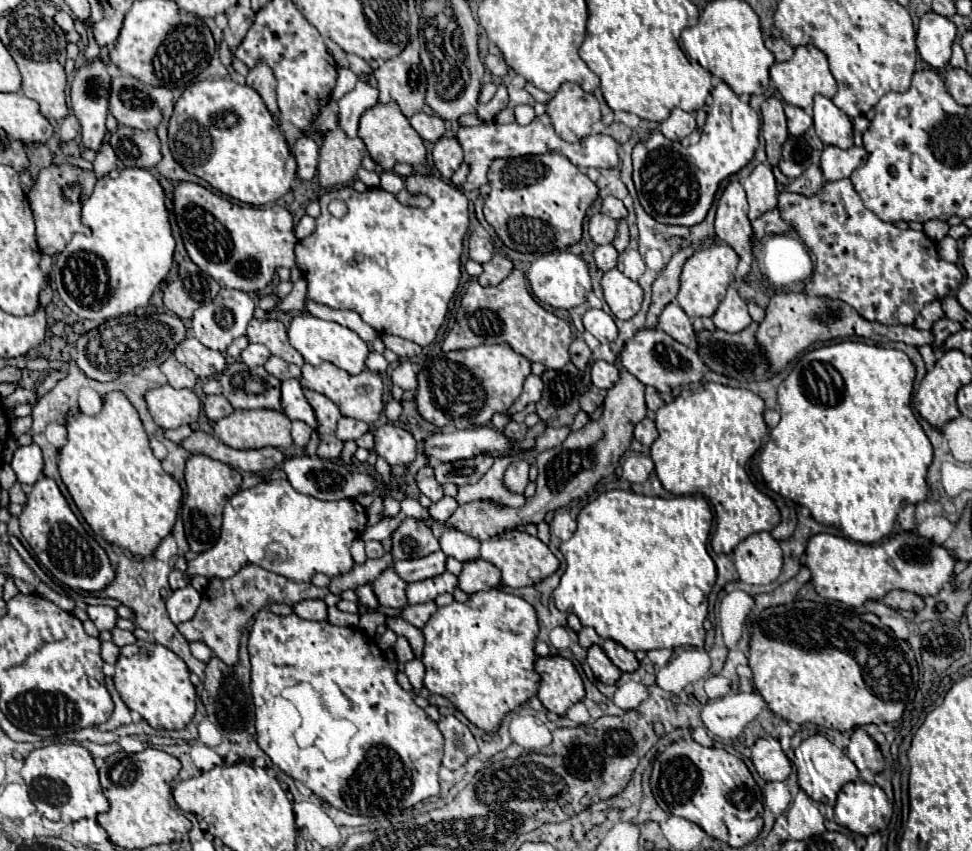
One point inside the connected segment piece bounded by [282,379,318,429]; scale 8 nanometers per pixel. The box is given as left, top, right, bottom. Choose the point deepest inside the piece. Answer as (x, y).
(295, 405)

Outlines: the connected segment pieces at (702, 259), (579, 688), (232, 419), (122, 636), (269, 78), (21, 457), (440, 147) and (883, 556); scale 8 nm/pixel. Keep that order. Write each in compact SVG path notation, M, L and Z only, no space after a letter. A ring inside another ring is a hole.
M726 243L702 247L694 251L694 255L684 263L682 275L680 275L680 289L678 289L678 305L686 311L688 317L712 317L718 309L718 303L724 299L728 285L734 281L738 255L734 249Z
M540 657L536 659L536 673L540 675L538 699L550 713L566 715L574 703L584 699L584 685L572 661Z
M236 409L214 425L214 437L232 449L262 449L292 445L290 419L280 411Z
M112 629L112 635L114 635L114 643L118 645L118 647L124 647L124 645L130 645L130 643L134 643L136 641L136 637L130 633L130 631L122 631L122 629Z
M258 61L250 73L246 75L246 85L250 85L252 89L256 89L260 93L260 97L264 99L266 107L272 111L272 115L278 119L278 105L276 105L276 79L274 73L270 71L270 67L262 61Z
M34 443L28 447L20 447L14 453L14 459L10 465L22 485L34 485L44 469L44 459L42 459L40 447Z
M442 137L436 141L432 157L442 179L450 179L452 173L462 165L462 147L454 137Z
M906 531L876 545L818 533L812 535L806 545L806 567L812 573L814 591L824 599L840 601L850 607L862 607L868 599L880 601L892 589L912 591L922 597L936 595L952 579L954 563L954 557L942 545L932 547L924 537Z

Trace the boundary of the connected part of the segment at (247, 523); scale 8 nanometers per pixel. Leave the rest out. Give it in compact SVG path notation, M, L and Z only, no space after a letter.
M286 479L260 483L230 497L218 543L188 561L184 575L188 581L196 575L228 579L244 565L258 565L292 581L310 581L316 573L334 577L352 569L350 545L362 535L366 521L366 509L358 501L320 501L294 491Z

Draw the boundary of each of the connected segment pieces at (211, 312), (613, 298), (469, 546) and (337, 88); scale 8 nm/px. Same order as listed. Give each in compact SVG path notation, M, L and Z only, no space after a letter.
M222 289L214 299L212 303L200 307L194 317L192 317L192 333L196 339L200 339L206 347L210 349L216 349L220 353L226 351L226 347L232 343L232 339L240 337L240 335L246 335L246 327L252 319L252 313L254 313L254 301L250 299L248 293L242 293L242 291L236 291L236 289Z
M610 269L602 275L604 299L618 319L632 319L642 305L642 289L636 281L628 279L618 269Z
M444 525L440 549L446 557L454 557L460 563L470 563L480 557L480 541L448 525Z
M338 65L338 79L336 79L336 85L334 85L334 91L332 91L330 97L338 101L340 97L344 97L348 91L354 89L356 81L358 81L358 77L348 67L340 67Z

